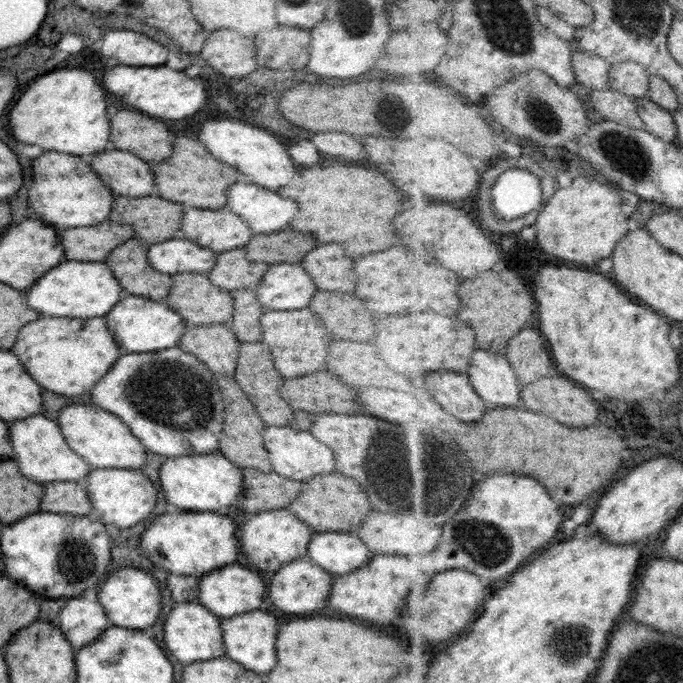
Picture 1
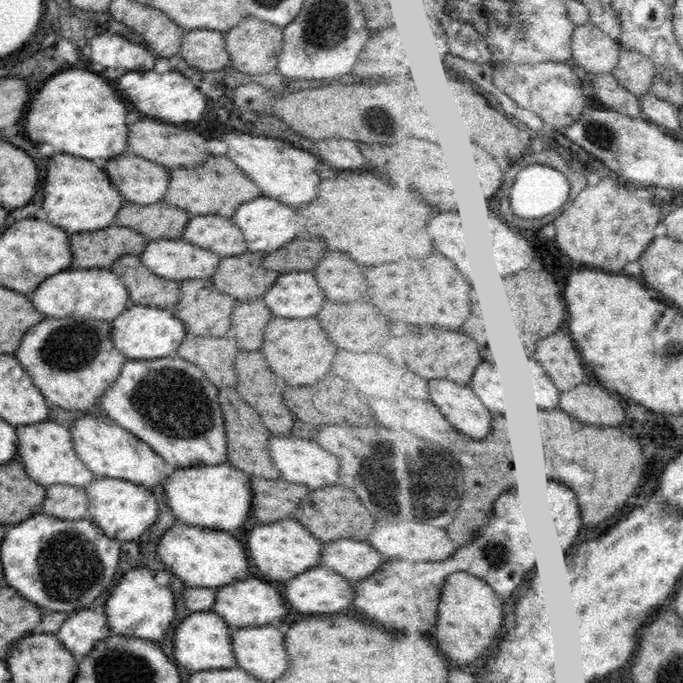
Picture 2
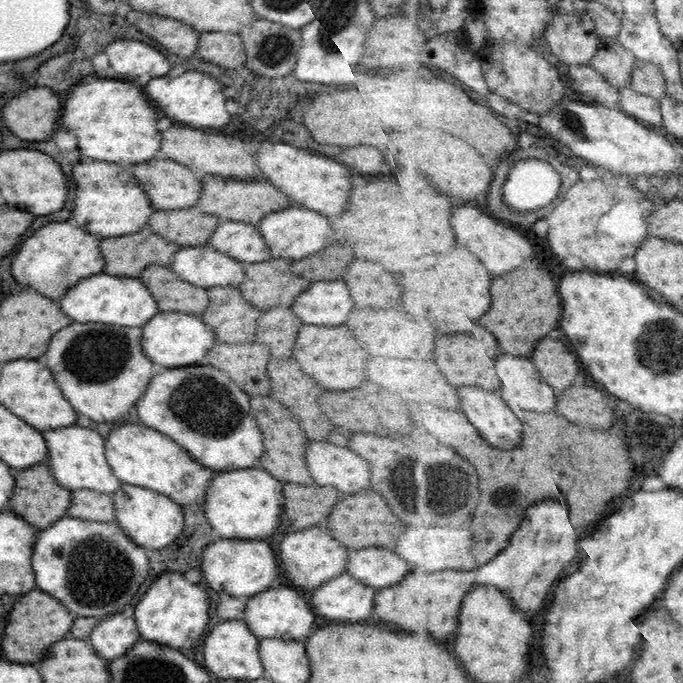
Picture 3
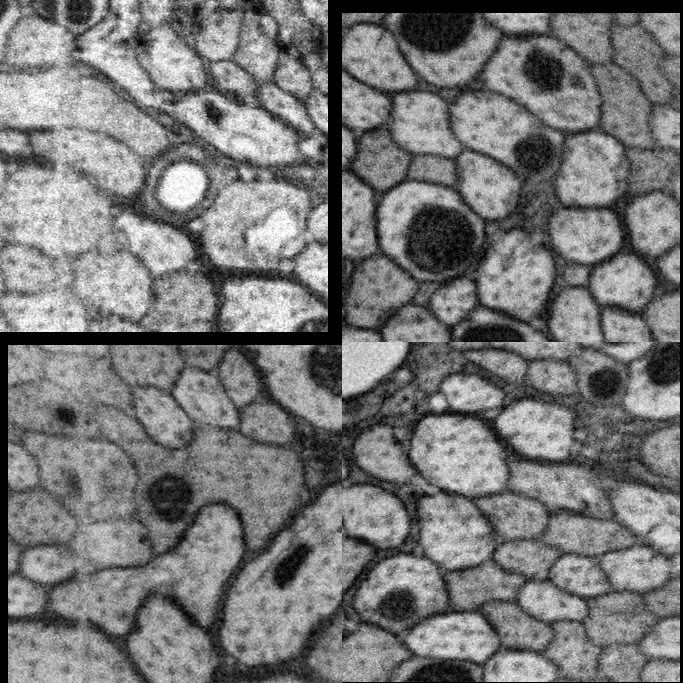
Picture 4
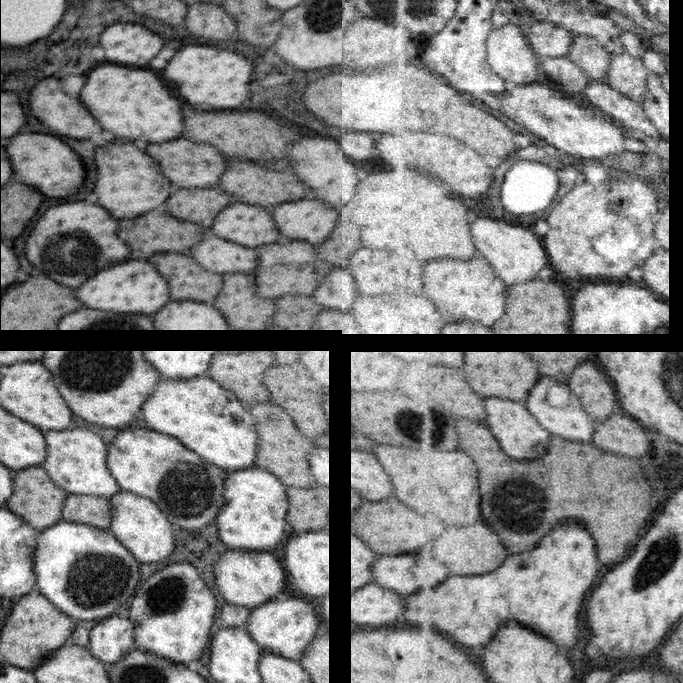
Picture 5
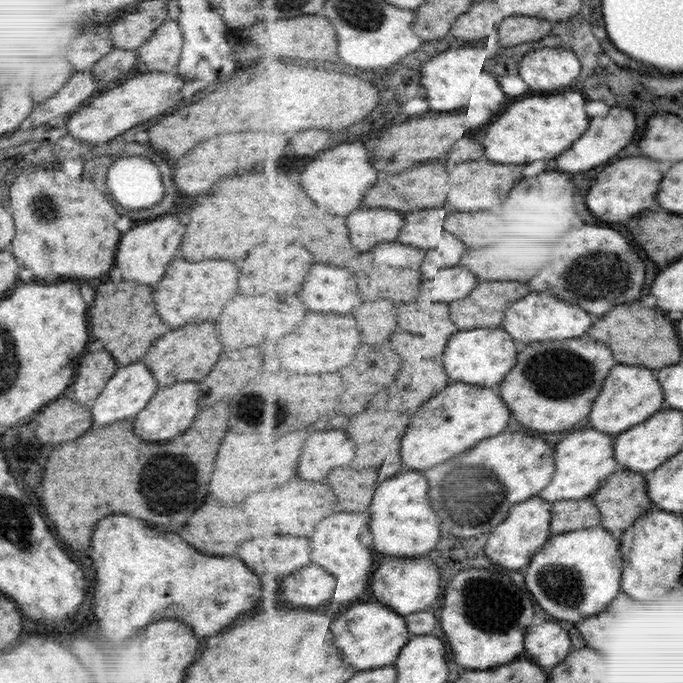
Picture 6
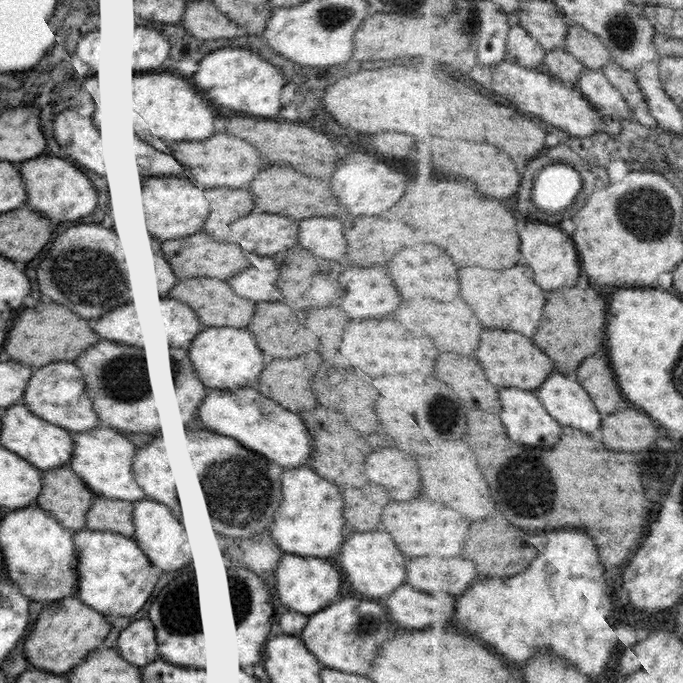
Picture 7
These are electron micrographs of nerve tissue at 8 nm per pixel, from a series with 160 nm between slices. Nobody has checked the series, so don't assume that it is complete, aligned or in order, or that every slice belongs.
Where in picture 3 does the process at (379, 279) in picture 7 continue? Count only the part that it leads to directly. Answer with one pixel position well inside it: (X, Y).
(324, 303)

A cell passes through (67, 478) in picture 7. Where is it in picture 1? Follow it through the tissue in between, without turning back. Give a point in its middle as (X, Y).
(7, 494)

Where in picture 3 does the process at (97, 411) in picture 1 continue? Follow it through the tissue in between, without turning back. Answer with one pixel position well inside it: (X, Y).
(138, 456)

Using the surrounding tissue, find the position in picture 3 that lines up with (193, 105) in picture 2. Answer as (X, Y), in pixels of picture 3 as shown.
(211, 110)

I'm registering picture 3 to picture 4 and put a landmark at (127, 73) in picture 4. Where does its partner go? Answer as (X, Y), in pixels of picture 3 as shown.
(477, 75)

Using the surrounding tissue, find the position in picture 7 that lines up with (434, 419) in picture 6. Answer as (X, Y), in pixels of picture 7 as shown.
(262, 415)

